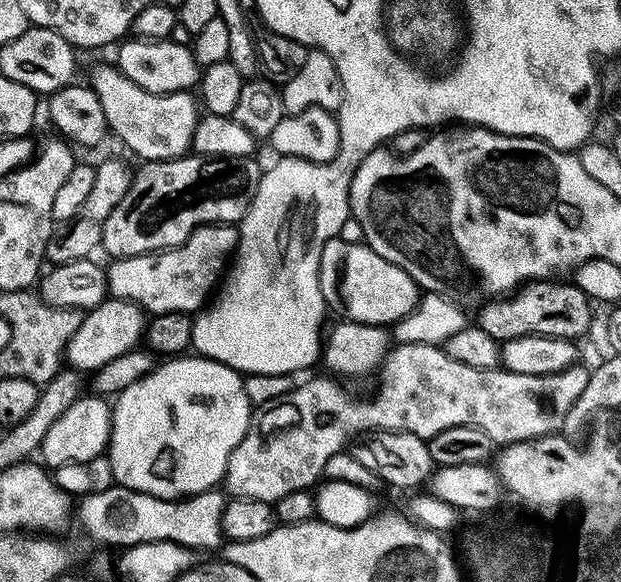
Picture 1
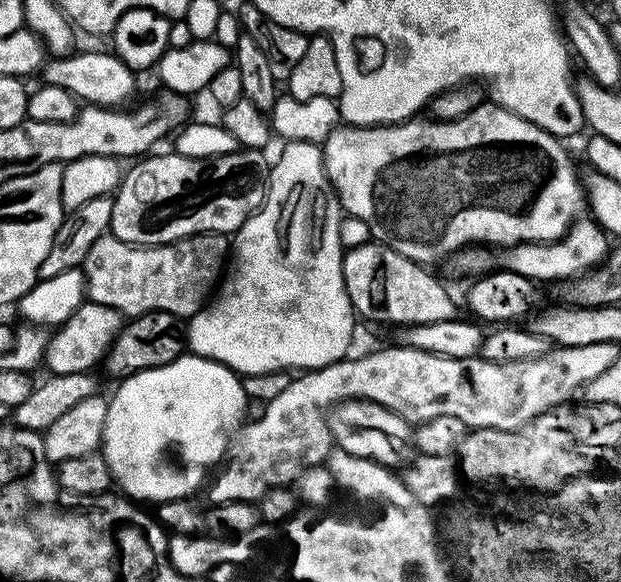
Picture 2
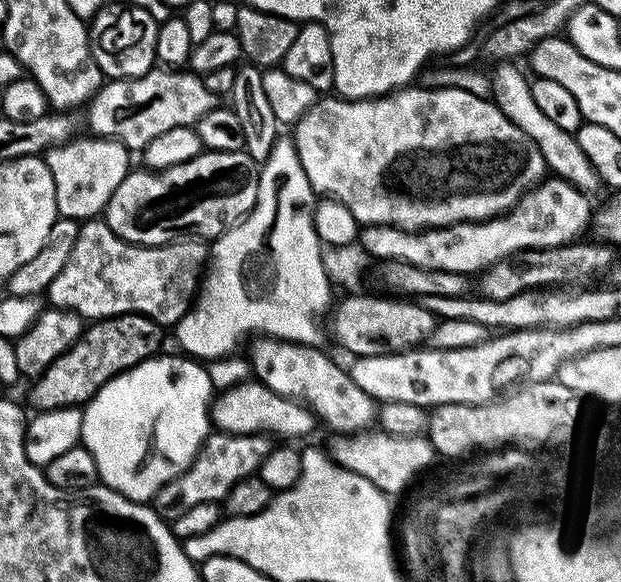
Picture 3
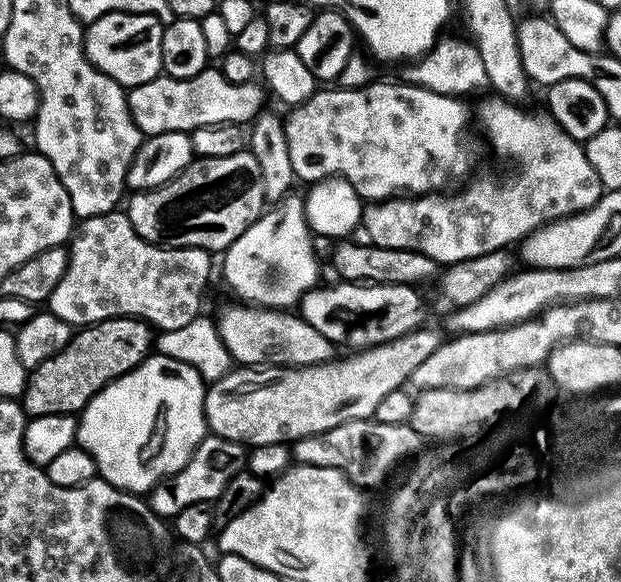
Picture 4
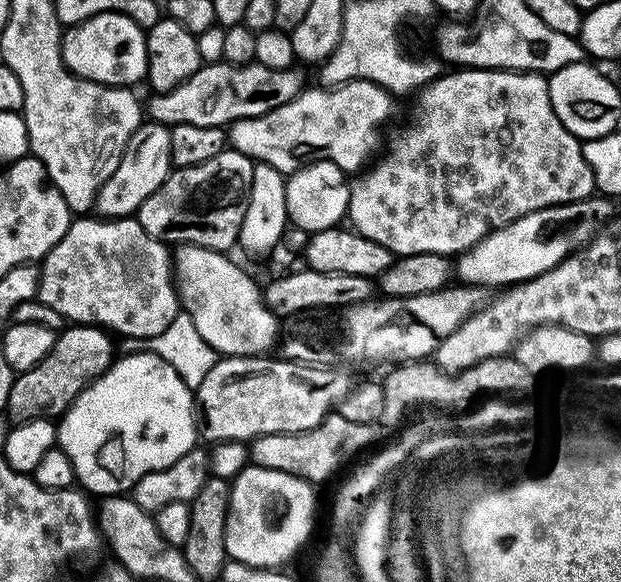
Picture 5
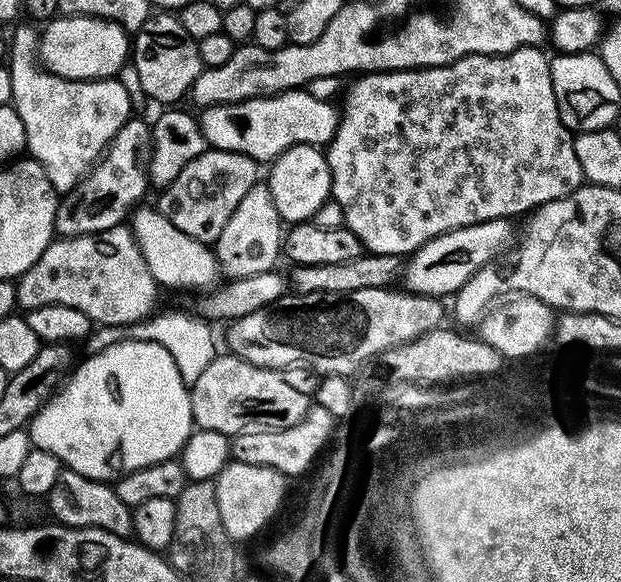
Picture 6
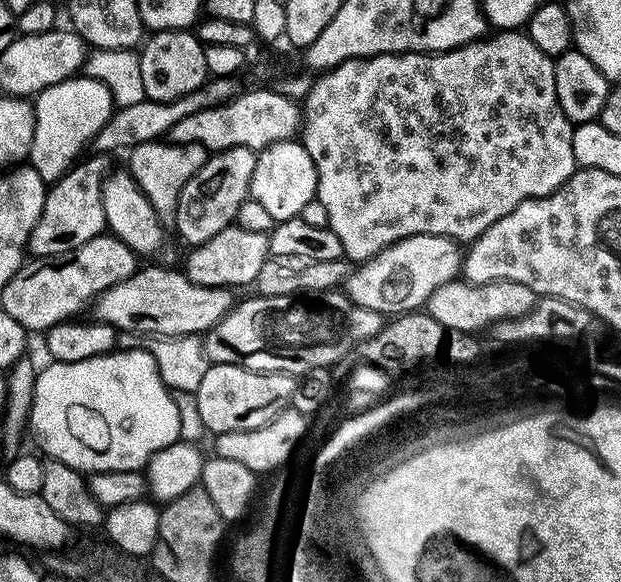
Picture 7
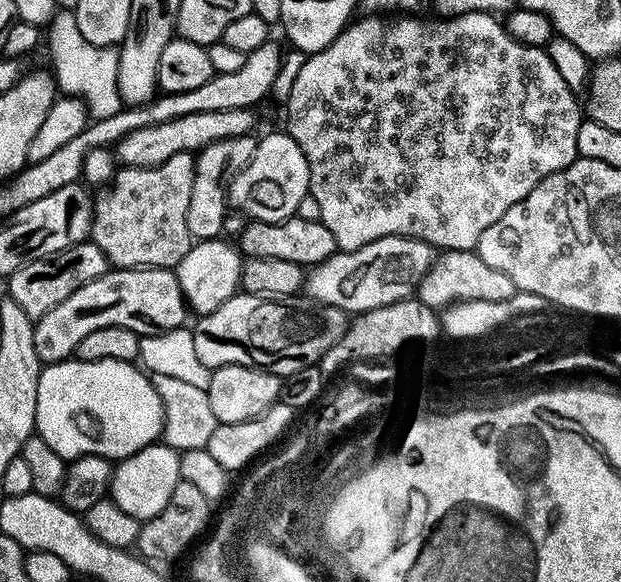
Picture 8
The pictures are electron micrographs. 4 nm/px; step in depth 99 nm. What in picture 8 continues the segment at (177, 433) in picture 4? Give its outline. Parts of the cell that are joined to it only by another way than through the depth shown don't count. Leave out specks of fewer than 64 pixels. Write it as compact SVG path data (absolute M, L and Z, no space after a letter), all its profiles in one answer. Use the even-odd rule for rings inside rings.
M69 358L61 364L41 367L38 378L36 432L44 439L46 446L64 457L65 461L77 460L79 456L104 456L110 461L119 462L148 444L157 443L163 430L162 398L152 385L151 379L135 363L127 364L121 360L86 362Z

